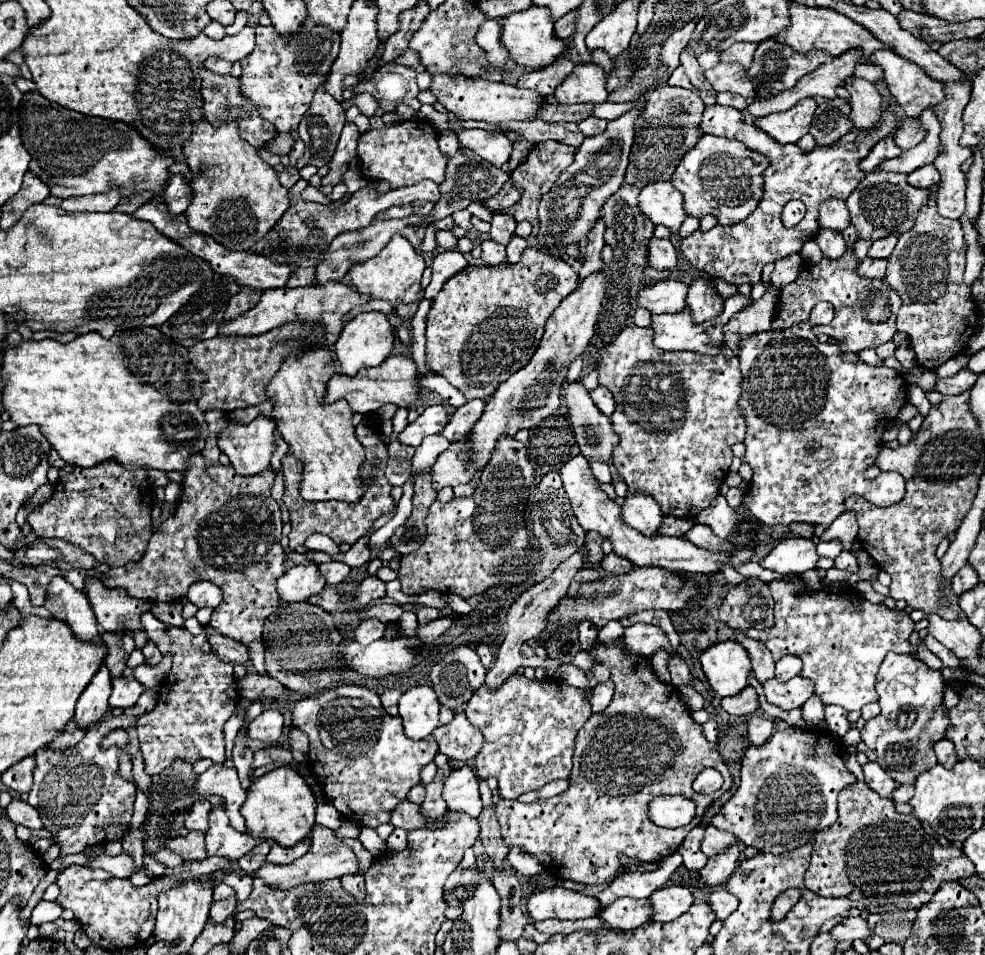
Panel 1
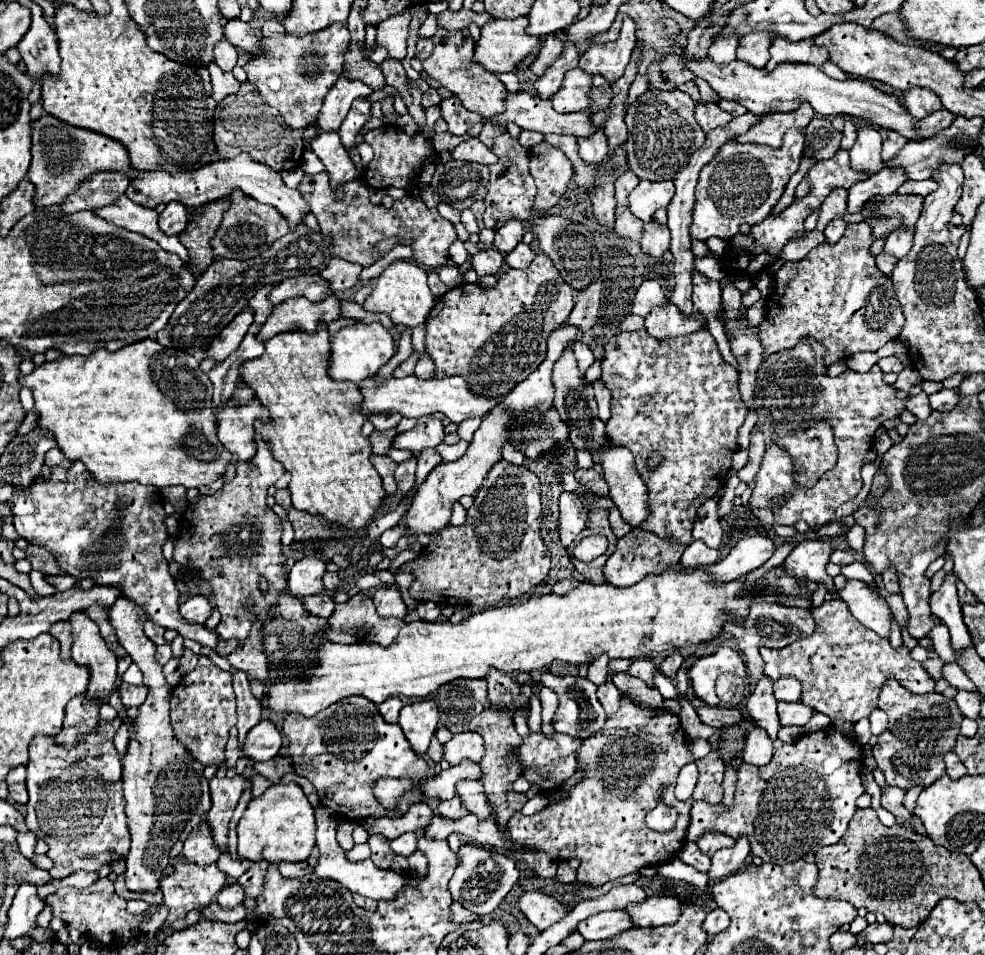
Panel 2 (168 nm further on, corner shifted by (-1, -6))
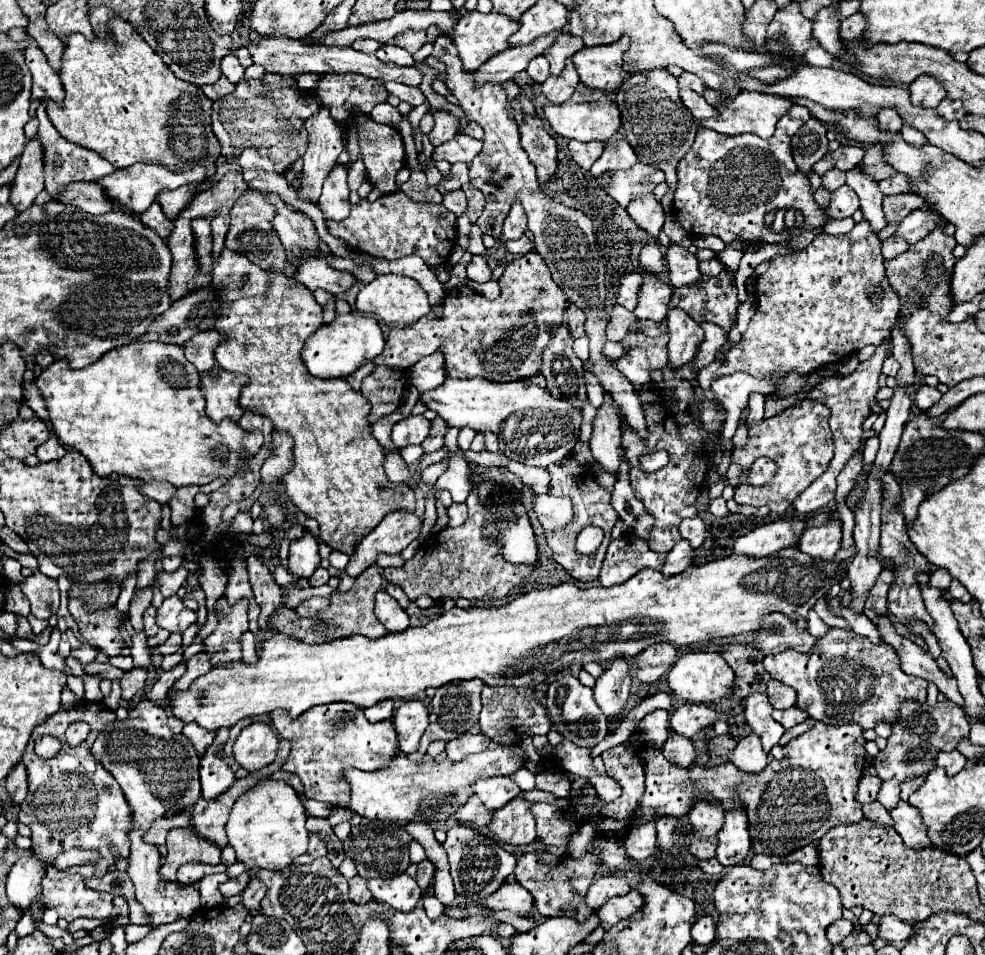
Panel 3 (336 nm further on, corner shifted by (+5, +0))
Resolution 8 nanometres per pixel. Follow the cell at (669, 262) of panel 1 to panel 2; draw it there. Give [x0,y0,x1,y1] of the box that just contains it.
[640,221,670,259]

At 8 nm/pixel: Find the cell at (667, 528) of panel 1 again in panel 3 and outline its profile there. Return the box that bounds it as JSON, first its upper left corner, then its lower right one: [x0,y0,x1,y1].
[598,531,666,587]

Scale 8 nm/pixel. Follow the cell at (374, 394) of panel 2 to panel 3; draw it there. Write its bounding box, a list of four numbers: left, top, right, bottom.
[420,377,582,467]

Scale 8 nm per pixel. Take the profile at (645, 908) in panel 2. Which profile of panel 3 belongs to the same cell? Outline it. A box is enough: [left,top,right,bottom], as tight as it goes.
[598,889,644,929]

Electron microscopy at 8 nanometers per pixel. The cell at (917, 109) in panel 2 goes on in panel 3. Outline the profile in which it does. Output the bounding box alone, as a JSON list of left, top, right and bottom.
[910,77,946,107]

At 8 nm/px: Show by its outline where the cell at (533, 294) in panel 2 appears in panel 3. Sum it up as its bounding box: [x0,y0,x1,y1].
[374,251,566,383]

